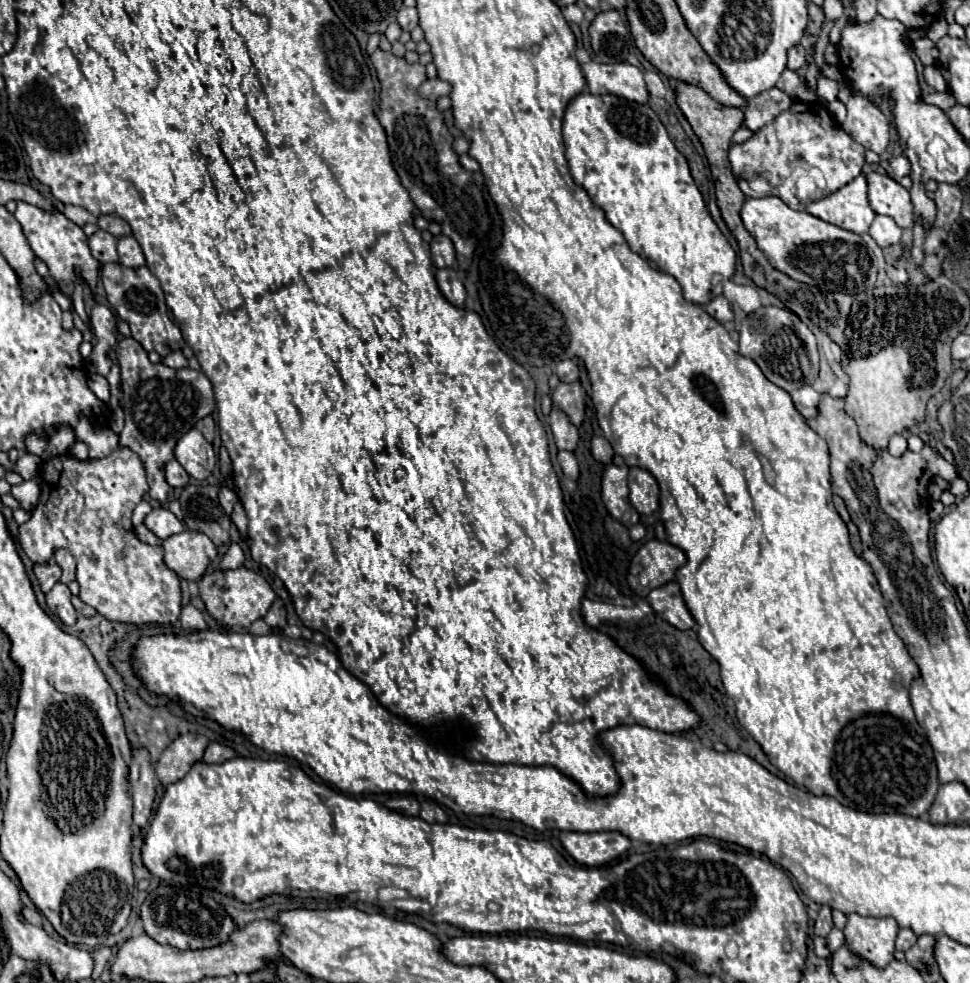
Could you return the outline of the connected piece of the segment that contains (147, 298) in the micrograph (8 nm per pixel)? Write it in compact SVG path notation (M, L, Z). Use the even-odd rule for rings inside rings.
M106 263L102 267L100 275L106 291L106 299L112 305L112 309L118 313L122 321L130 325L132 337L146 349L146 351L156 351L158 355L166 357L172 351L180 351L184 347L184 339L180 329L170 321L164 293L160 287L160 281L148 271L148 267L124 267L120 263Z

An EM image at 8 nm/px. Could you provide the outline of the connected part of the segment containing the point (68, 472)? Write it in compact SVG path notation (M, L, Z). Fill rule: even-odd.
M116 447L110 455L102 457L102 459L86 459L86 461L80 461L76 459L74 455L70 453L64 453L64 455L58 455L50 461L42 461L40 467L38 467L38 479L40 479L40 497L38 497L38 503L36 507L32 509L32 515L26 523L22 523L18 527L18 543L22 547L22 551L34 561L34 563L46 563L48 561L48 555L52 555L56 549L66 549L74 555L76 559L76 581L80 583L80 599L88 605L92 605L100 615L104 615L106 619L110 621L120 621L120 623L176 623L178 615L180 615L180 599L182 599L182 593L180 593L180 579L178 575L168 569L162 561L162 547L152 547L152 545L146 545L142 543L138 537L136 537L136 531L132 527L132 511L134 507L142 501L142 497L148 493L148 481L146 481L146 473L144 473L144 467L140 463L140 459L136 459L136 453L128 447Z

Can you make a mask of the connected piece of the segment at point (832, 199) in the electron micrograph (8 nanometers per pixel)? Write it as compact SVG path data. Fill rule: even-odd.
M858 175L854 181L838 189L836 193L818 199L806 207L810 215L816 215L832 225L838 225L852 233L866 233L874 221L874 211L870 209L866 195L866 177Z

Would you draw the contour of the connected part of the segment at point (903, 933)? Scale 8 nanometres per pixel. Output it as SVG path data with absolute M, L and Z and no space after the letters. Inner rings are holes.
M900 929L898 931L898 939L896 939L896 949L898 951L908 951L914 943L916 943L916 935L910 929Z

